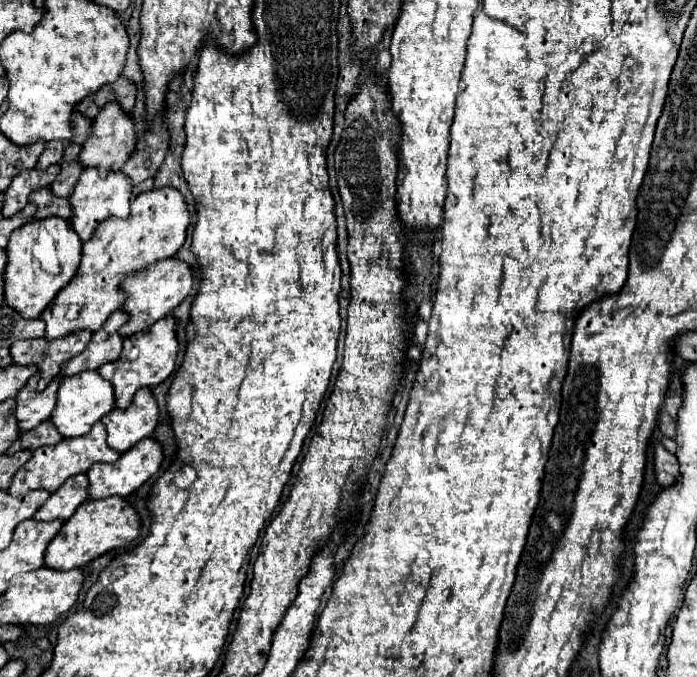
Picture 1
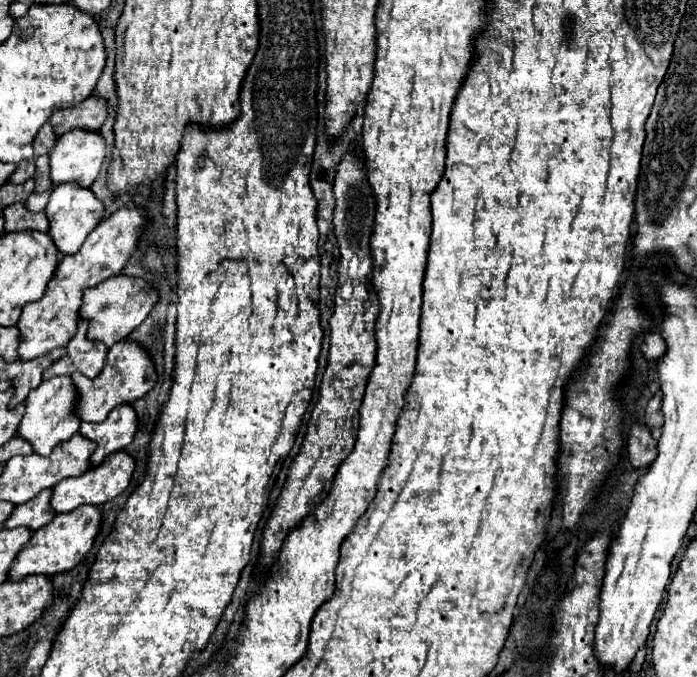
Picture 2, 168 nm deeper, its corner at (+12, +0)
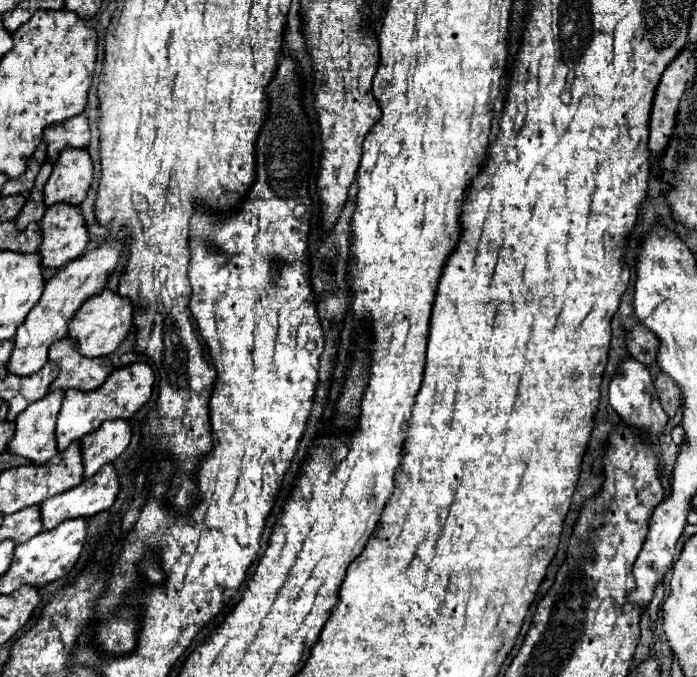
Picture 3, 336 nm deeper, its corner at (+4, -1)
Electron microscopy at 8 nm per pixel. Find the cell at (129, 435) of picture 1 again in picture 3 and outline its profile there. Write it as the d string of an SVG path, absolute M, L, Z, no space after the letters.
M108 420L96 432L80 440L84 478L94 476L104 464L114 462L130 444L130 426L126 420Z

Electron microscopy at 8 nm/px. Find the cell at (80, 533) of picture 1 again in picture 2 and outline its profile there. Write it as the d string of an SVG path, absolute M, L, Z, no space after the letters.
M78 507L68 515L56 515L46 527L32 533L32 539L24 545L10 567L10 579L18 581L26 575L54 575L74 569L84 555L92 549L96 535L102 527L100 507Z

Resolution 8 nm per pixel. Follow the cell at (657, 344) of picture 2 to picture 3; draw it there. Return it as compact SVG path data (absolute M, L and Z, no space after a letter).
M642 324L634 326L628 336L626 336L626 346L628 352L642 364L652 364L656 360L656 352L658 352L658 338L654 336L654 332L650 332L648 328L644 328Z

